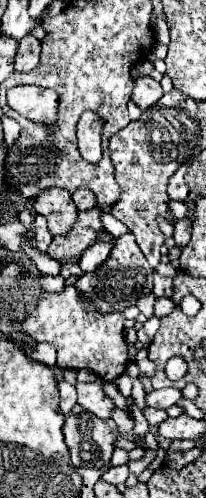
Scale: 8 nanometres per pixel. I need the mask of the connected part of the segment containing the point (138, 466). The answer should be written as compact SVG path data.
M146 448L143 449L145 452L145 457L140 459L140 461L130 461L130 463L128 463L130 473L132 473L132 475L136 475L136 477L138 477L138 475L140 475L140 473L142 473L142 471L144 471L144 469L146 469L146 467L148 467L148 465L150 465L156 457L156 454L154 454L151 450Z

